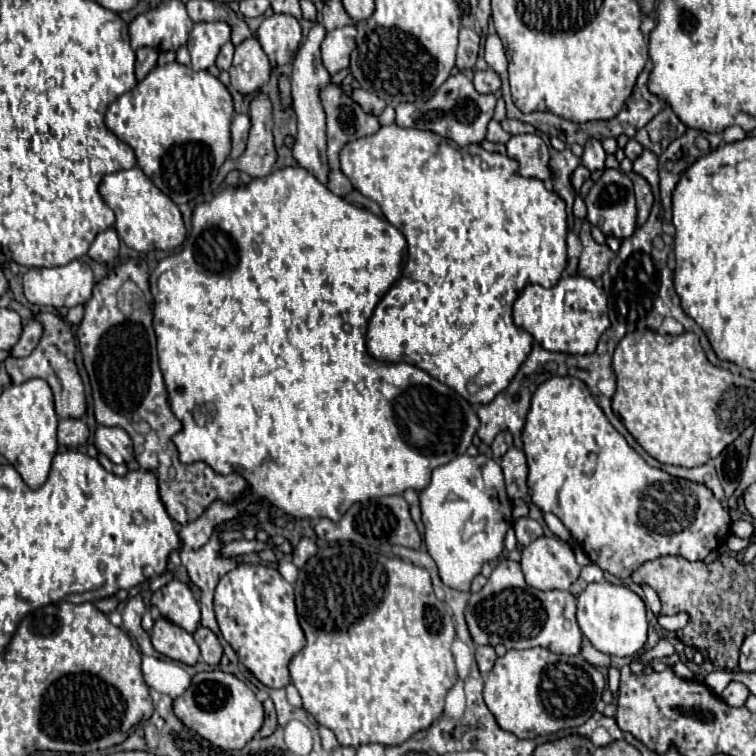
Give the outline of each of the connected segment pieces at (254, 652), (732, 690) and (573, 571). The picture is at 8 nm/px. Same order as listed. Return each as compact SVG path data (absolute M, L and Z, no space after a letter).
M240 563L220 579L214 593L214 611L222 637L236 651L242 665L266 687L286 687L290 683L288 663L306 643L296 615L292 585L274 567Z
M732 681L722 693L720 693L720 697L728 703L728 705L732 705L732 707L742 707L744 703L746 703L746 697L750 695L750 691L746 689L746 685L742 685L742 683L738 683L738 681Z
M538 537L522 549L522 573L534 589L568 589L580 577L570 545L558 537Z

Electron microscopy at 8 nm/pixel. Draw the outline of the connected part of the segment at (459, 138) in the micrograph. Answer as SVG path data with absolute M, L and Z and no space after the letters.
M456 73L448 81L444 81L434 95L428 101L414 101L414 103L402 103L396 107L396 125L400 127L414 127L414 129L426 129L432 133L438 133L440 137L446 137L454 141L456 145L480 145L486 139L486 125L490 123L496 107L496 97L490 95L480 95L472 81Z

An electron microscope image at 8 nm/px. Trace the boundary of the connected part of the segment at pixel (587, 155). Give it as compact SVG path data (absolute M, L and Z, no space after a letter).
M598 139L586 141L584 153L582 153L582 157L580 157L580 163L582 163L588 171L598 171L598 169L602 171L602 169L604 169L604 159L606 159L606 153L604 153L600 141L598 141Z

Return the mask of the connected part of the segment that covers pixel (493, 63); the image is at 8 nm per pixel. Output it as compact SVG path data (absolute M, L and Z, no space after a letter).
M498 37L494 39L486 39L486 55L484 55L486 63L498 73L502 75L508 67L508 61L506 61L506 55L504 55L504 49L502 49L502 43Z

